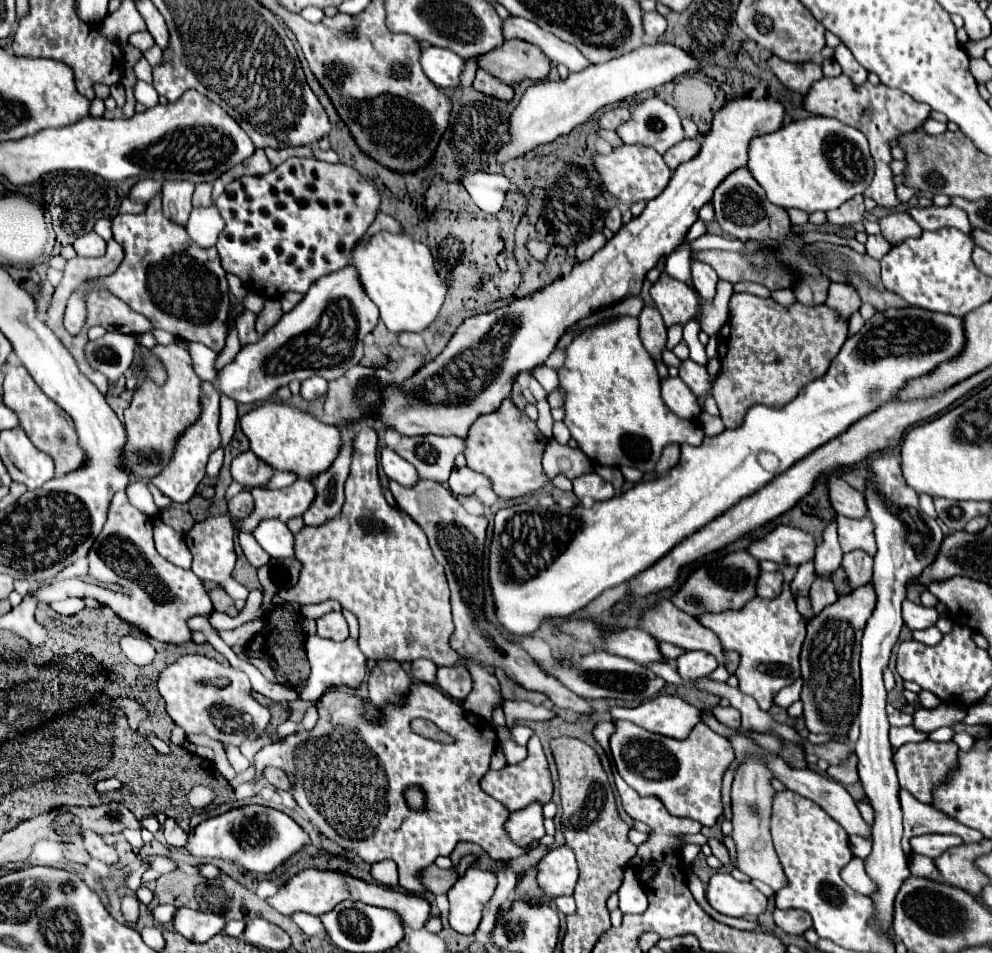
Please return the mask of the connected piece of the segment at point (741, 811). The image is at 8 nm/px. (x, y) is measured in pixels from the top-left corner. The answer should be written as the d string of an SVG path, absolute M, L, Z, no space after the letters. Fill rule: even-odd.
M745 760L733 780L731 788L731 808L733 808L733 836L735 836L735 846L737 846L737 856L735 856L735 868L745 872L753 880L761 880L773 890L783 888L785 876L781 870L781 864L775 856L773 842L771 842L771 832L769 832L769 822L771 822L771 798L775 790L769 784L771 772L765 768L763 760Z

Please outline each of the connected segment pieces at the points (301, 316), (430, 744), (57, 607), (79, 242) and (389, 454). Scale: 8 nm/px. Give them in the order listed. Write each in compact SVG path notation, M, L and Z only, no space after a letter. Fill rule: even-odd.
M345 266L311 284L303 300L285 312L279 324L259 342L241 346L233 362L221 368L215 390L233 398L237 404L253 404L275 396L275 392L291 380L303 382L311 376L337 380L351 366L359 364L363 356L361 348L347 348L347 336L365 336L377 326L377 320L379 308L363 290L355 266Z
M413 682L409 688L411 690L407 692L403 704L387 704L381 712L381 718L367 720L361 712L361 706L363 706L361 696L357 696L355 692L345 692L339 686L329 686L323 692L323 696L317 700L319 720L315 728L309 732L305 730L293 732L283 740L267 744L261 752L257 752L255 766L257 766L257 778L261 776L265 766L277 766L287 772L295 802L309 816L309 820L315 824L315 828L323 836L337 842L347 852L353 852L367 864L375 864L385 858L393 860L395 856L397 858L395 864L399 866L405 864L405 868L399 868L399 886L411 894L425 894L427 888L421 880L421 870L431 866L437 856L449 856L455 844L459 842L479 844L489 854L491 860L507 860L507 858L523 856L527 854L529 848L535 848L539 840L533 840L527 846L515 846L509 840L505 822L509 820L509 812L525 808L527 804L531 804L531 800L543 800L543 804L547 804L553 794L553 780L551 780L543 746L537 736L529 740L527 744L529 756L523 762L505 766L499 772L489 772L487 776L483 776L489 770L491 752L495 744L495 730L491 728L491 724L483 720L481 716L475 716L463 710L457 702L443 696L437 688L429 688L429 684ZM413 718L425 718L429 722L435 722L443 732L449 732L449 736L457 742L441 744L441 742L433 742L433 740L425 740L423 736L417 736L409 726ZM407 784L419 784L425 788L427 792L425 812L413 812L407 808L405 800L401 800L401 794Z
M67 598L67 600L61 600L61 602L53 602L51 608L59 614L73 616L73 614L77 614L85 608L85 602L83 602L83 598Z
M89 232L89 234L81 236L81 238L77 238L73 242L73 246L75 246L79 256L101 256L105 252L107 242L97 232Z
M383 448L381 450L381 466L385 470L385 474L399 482L401 486L415 486L421 478L419 478L419 472L413 464L409 464L407 460L403 460L397 452L393 452L391 448Z

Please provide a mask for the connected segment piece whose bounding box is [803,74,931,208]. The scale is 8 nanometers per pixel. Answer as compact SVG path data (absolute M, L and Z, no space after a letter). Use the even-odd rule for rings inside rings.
M841 74L837 78L821 78L817 80L809 92L803 96L803 106L809 114L821 114L821 116L833 116L857 130L861 130L867 140L869 140L869 148L871 148L871 156L875 160L875 176L871 186L863 192L865 198L873 198L879 206L885 208L895 208L901 204L901 200L895 194L895 184L893 184L893 172L891 172L891 142L897 140L901 134L911 132L919 126L923 126L923 122L927 120L931 108L927 108L927 104L921 104L917 100L913 100L911 96L907 96L905 92L899 92L897 88L889 88L885 84L873 86L869 82L861 84L855 88L855 84L851 84L851 80Z

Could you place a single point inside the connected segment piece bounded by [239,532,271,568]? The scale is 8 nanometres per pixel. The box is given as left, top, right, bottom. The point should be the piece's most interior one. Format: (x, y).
(253, 552)

